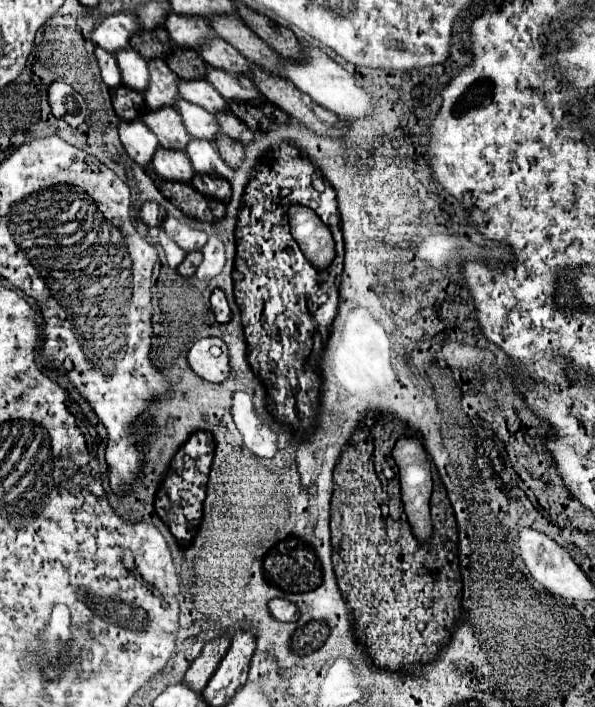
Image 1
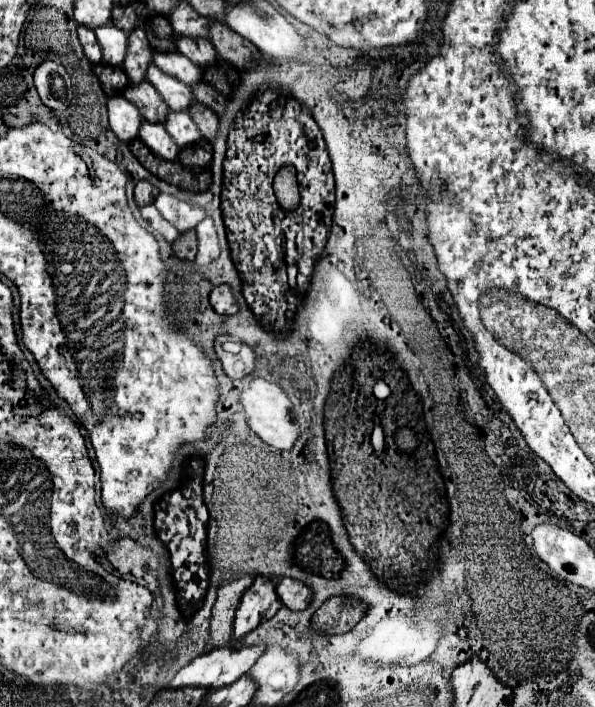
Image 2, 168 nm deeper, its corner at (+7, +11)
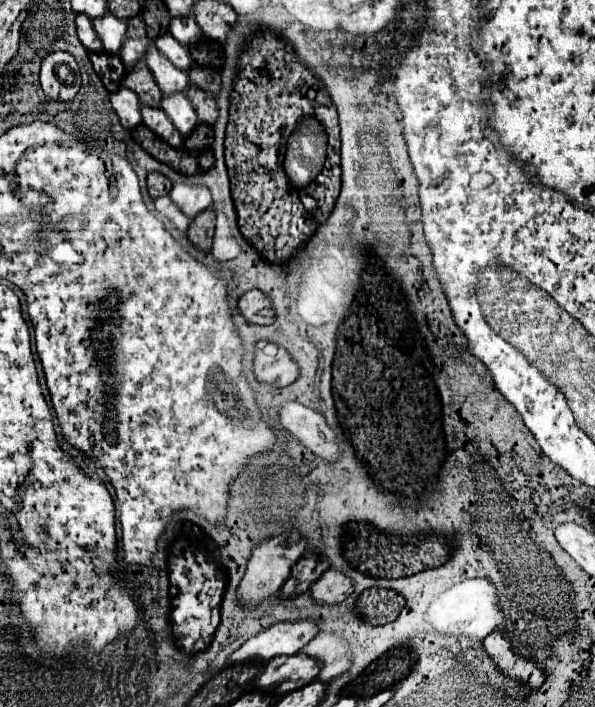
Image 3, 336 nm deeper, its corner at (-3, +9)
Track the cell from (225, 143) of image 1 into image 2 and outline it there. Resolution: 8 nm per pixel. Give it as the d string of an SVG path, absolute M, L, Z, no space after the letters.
M196 103L196 105L194 105L194 109L190 111L190 117L194 119L194 123L196 123L196 125L198 125L198 129L202 131L202 135L204 135L210 143L214 143L216 133L218 133L218 127L220 127L218 115L216 115L212 109L208 109L206 105Z

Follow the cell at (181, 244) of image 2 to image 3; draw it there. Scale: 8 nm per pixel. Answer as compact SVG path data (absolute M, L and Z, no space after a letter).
M208 207L206 211L198 213L190 227L188 227L188 239L198 247L202 249L204 253L210 251L210 245L212 245L212 235L214 235L214 219L216 219L216 213L212 207Z

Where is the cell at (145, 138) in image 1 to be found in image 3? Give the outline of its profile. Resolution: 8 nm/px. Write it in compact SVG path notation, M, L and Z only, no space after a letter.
M120 87L118 93L110 95L110 103L120 117L122 127L134 129L142 121L140 119L140 101L138 101L138 95L134 95L134 91Z

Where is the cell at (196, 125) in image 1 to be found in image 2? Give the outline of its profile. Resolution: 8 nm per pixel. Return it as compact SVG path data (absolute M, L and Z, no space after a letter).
M156 65L148 67L148 81L158 89L172 111L188 111L196 101L192 97L192 89L178 79L166 75Z

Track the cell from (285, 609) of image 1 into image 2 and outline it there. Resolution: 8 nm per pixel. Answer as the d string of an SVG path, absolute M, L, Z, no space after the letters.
M292 579L280 581L280 585L276 585L276 595L292 611L306 609L312 599L312 591L306 585L302 585L300 581L292 581Z

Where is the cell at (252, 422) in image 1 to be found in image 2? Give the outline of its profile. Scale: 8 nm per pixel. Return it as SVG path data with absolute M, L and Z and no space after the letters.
M252 379L248 383L248 387L244 387L244 391L240 393L240 405L242 411L246 415L246 423L248 427L268 445L276 447L276 449L290 449L294 445L294 441L298 439L298 429L296 423L290 417L290 399L286 397L286 393L274 385L268 383L264 379Z

